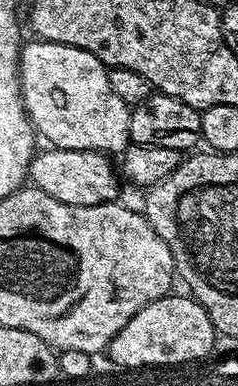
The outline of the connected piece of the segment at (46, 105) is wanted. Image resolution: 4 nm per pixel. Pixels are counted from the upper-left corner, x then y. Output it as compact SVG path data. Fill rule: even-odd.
M42 41L22 44L19 76L21 78L21 102L25 104L25 114L33 123L38 134L46 137L50 146L75 151L95 151L106 155L120 155L129 148L130 106L111 89L108 83L109 69L91 51L64 45L58 41Z

